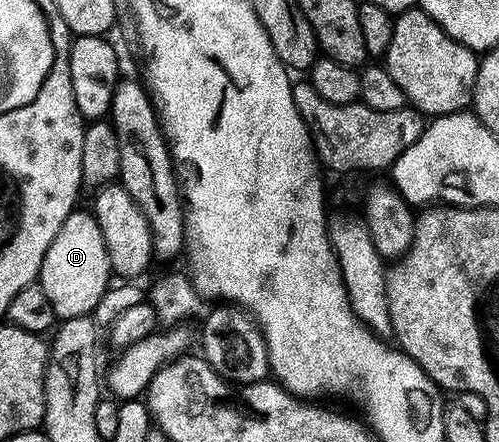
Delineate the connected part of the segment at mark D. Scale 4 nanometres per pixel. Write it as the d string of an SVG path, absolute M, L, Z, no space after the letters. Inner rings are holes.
M77 208L70 216L66 216L40 269L40 287L42 292L46 292L50 308L54 308L56 317L60 320L91 315L92 309L103 300L104 293L108 290L108 281L113 281L114 278L106 252L106 240L102 240L102 228L98 228L96 215L84 210Z

